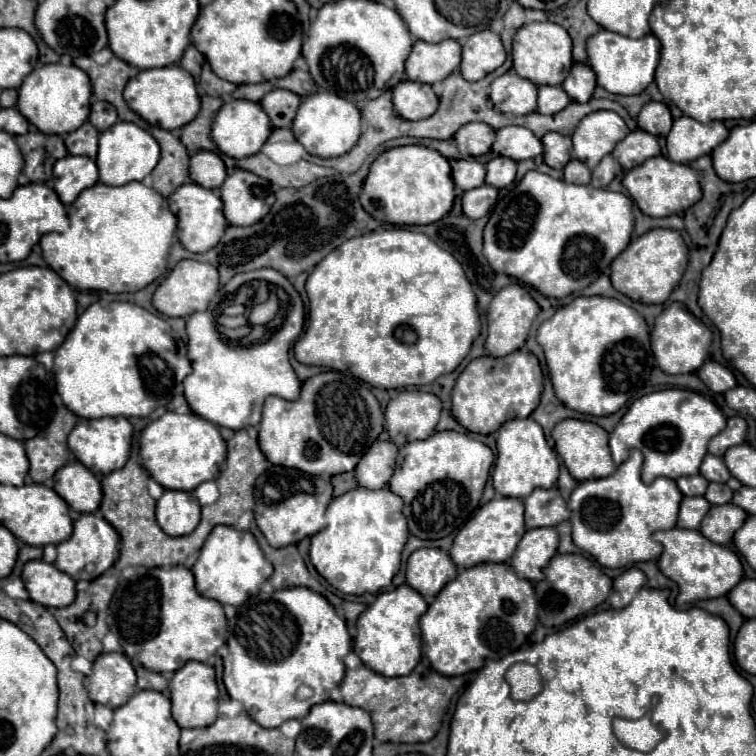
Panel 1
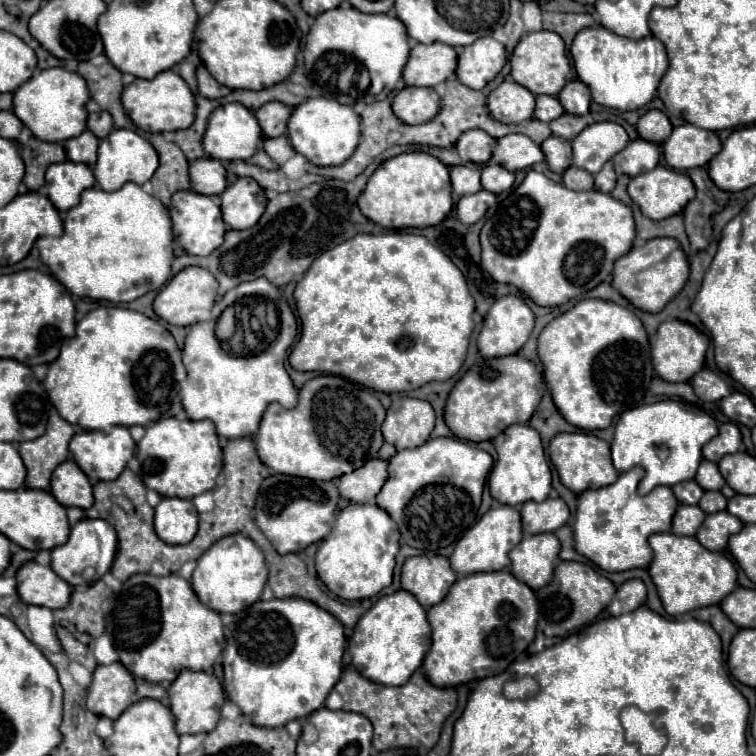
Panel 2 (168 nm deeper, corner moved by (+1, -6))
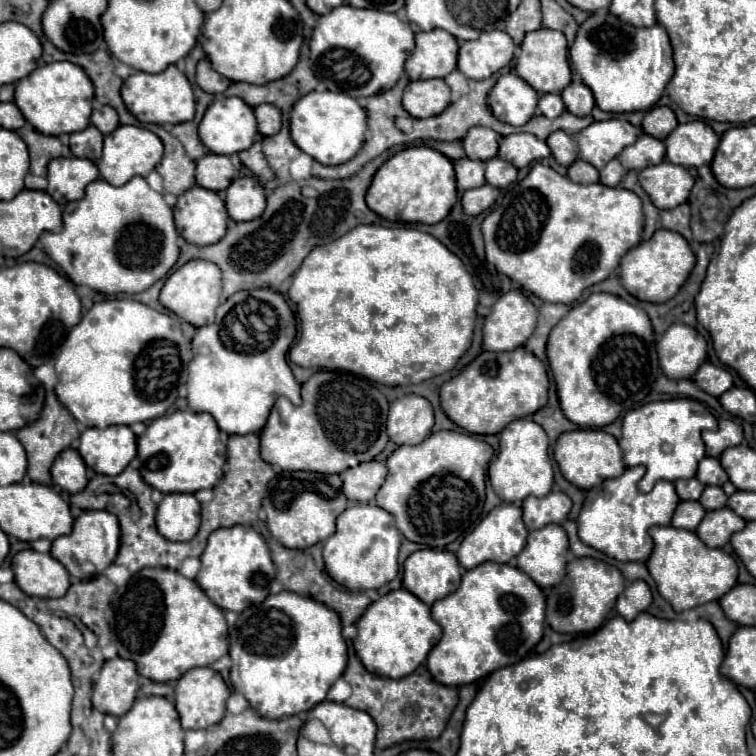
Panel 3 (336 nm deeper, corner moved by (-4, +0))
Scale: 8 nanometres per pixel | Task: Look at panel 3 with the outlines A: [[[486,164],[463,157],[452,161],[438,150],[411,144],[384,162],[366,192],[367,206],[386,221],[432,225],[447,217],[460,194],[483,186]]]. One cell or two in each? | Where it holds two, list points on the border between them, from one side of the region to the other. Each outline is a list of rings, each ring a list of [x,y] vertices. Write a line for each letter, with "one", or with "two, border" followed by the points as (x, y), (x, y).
A: two, border (453, 161), (455, 187), (459, 194)

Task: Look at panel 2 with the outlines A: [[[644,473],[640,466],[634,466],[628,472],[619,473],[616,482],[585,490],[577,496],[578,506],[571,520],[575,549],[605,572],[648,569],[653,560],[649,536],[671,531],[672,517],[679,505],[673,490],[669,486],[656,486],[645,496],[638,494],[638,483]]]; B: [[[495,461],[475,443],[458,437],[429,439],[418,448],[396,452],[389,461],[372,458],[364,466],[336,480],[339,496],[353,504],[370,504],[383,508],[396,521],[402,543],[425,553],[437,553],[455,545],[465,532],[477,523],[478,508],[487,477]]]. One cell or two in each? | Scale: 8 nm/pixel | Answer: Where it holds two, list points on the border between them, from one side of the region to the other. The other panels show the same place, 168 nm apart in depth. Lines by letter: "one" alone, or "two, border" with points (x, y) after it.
A: one
B: two, border (387, 461), (387, 478), (374, 498), (375, 504)

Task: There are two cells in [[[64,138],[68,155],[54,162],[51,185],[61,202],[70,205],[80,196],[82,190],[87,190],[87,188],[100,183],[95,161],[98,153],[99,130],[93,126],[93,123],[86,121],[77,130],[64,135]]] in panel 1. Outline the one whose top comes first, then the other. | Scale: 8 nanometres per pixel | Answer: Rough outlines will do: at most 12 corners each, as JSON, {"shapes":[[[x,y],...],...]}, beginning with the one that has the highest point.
{"shapes":[[[86,121],[64,135],[68,154],[96,159],[99,130]],[[94,159],[54,162],[51,185],[65,205],[100,180]]]}

